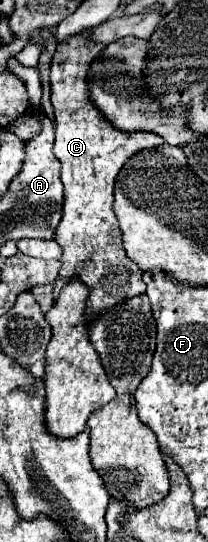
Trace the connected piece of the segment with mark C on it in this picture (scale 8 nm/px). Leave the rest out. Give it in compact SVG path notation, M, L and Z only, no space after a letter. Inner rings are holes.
M82 31L80 35L58 41L56 53L50 61L52 105L56 115L54 155L62 163L60 179L64 183L64 211L54 237L62 247L62 267L58 273L60 277L54 283L54 293L58 295L60 289L76 275L90 287L90 297L86 301L86 313L90 317L146 291L140 267L128 259L122 247L122 231L112 211L112 191L124 159L130 159L136 151L164 143L156 133L120 131L100 111L96 111L96 105L88 95L88 67L102 49L104 47L98 43L88 43L88 31Z

